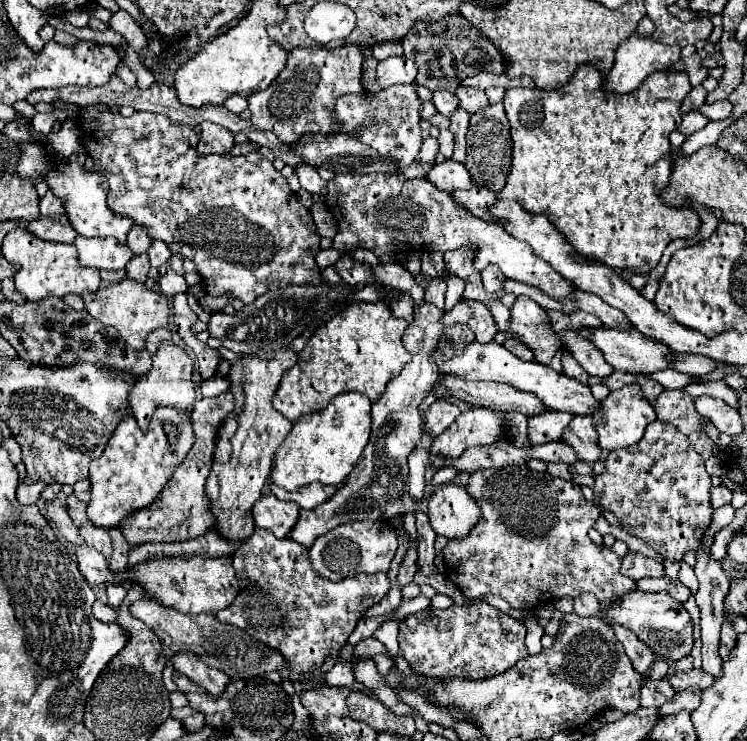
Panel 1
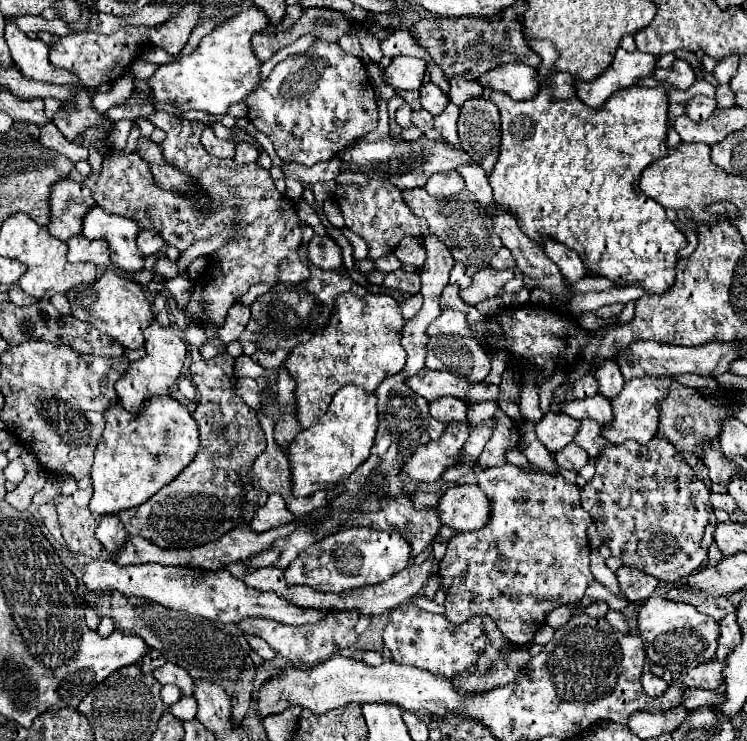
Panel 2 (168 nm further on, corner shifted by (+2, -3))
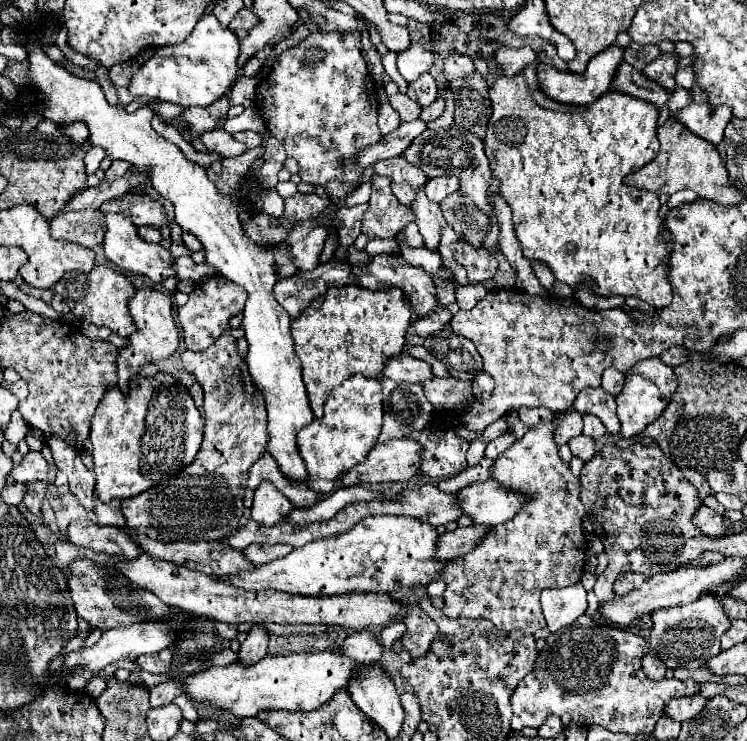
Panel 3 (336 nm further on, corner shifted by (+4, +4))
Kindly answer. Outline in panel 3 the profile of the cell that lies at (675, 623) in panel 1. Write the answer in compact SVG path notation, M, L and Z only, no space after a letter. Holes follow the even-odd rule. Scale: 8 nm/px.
M713 593L703 595L695 603L689 605L677 605L671 609L657 609L651 613L653 627L651 627L651 639L649 649L661 661L671 667L685 667L685 669L699 669L705 665L707 659L721 653L719 639L729 629L729 619L721 609L721 603L713 597Z

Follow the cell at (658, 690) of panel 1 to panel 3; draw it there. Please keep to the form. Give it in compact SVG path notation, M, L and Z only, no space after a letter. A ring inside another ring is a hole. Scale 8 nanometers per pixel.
M647 653L647 655L643 657L643 671L645 671L645 675L647 675L649 679L653 679L653 681L661 681L661 679L665 677L667 667L663 665L663 661L661 661L657 655Z

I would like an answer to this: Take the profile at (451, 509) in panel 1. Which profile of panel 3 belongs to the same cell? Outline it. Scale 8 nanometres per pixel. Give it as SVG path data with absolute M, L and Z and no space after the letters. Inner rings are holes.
M493 479L477 481L457 491L459 509L469 515L475 525L501 525L519 511L521 503L523 499L517 493L507 493Z

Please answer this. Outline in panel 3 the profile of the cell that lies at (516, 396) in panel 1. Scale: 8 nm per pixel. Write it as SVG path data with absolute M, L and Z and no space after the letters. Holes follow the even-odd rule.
M401 353L397 357L391 357L389 363L383 369L383 377L389 377L393 381L405 381L405 383L419 383L433 379L433 369L427 361L413 359L407 353Z

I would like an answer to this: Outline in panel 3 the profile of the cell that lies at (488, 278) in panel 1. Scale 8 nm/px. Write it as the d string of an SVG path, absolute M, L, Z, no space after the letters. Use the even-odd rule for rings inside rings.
M461 285L457 287L457 305L461 309L473 309L477 301L481 301L487 295L487 289L483 285Z

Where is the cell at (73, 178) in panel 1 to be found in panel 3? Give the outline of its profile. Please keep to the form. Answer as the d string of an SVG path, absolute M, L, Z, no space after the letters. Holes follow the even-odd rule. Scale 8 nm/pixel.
M106 213L105 225L107 229L103 241L103 249L105 251L105 257L113 265L117 265L119 269L137 273L137 275L145 275L145 277L149 277L155 283L161 283L165 277L171 277L173 275L171 263L175 261L175 257L171 257L171 253L167 249L163 249L161 245L143 241L139 237L139 233L137 233L137 227L133 225L133 221L129 217L123 214Z

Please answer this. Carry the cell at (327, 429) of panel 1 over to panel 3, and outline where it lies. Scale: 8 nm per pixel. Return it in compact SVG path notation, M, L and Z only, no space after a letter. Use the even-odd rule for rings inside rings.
M353 375L331 391L325 401L325 413L297 433L297 447L307 467L307 487L317 493L331 493L339 479L365 459L377 443L383 423L383 395L379 379Z

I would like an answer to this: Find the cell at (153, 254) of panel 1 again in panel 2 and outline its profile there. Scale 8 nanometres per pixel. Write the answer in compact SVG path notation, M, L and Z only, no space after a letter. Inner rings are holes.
M161 258L155 264L155 272L165 278L175 278L175 276L179 276L179 266L177 266L177 262L171 262L169 258Z

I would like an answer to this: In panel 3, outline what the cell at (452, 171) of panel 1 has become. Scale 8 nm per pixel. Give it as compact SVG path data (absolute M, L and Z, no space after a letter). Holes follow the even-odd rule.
M433 177L425 185L425 195L431 201L441 203L449 193L459 189L459 179L457 177Z

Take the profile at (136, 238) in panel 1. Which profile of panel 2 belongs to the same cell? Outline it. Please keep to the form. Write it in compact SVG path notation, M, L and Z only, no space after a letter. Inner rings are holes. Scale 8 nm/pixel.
M141 230L141 232L139 232L139 238L137 238L137 244L139 244L139 250L141 250L145 256L149 256L149 254L153 254L153 252L157 252L159 248L165 246L163 238L161 238L159 232L155 232L155 230Z

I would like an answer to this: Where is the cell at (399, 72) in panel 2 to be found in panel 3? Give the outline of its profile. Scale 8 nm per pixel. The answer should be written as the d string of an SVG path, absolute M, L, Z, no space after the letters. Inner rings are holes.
M415 43L405 53L397 55L397 67L399 67L399 73L405 77L405 81L411 83L421 73L431 69L433 59L435 57L433 57L433 51L429 47L423 47L423 45Z

